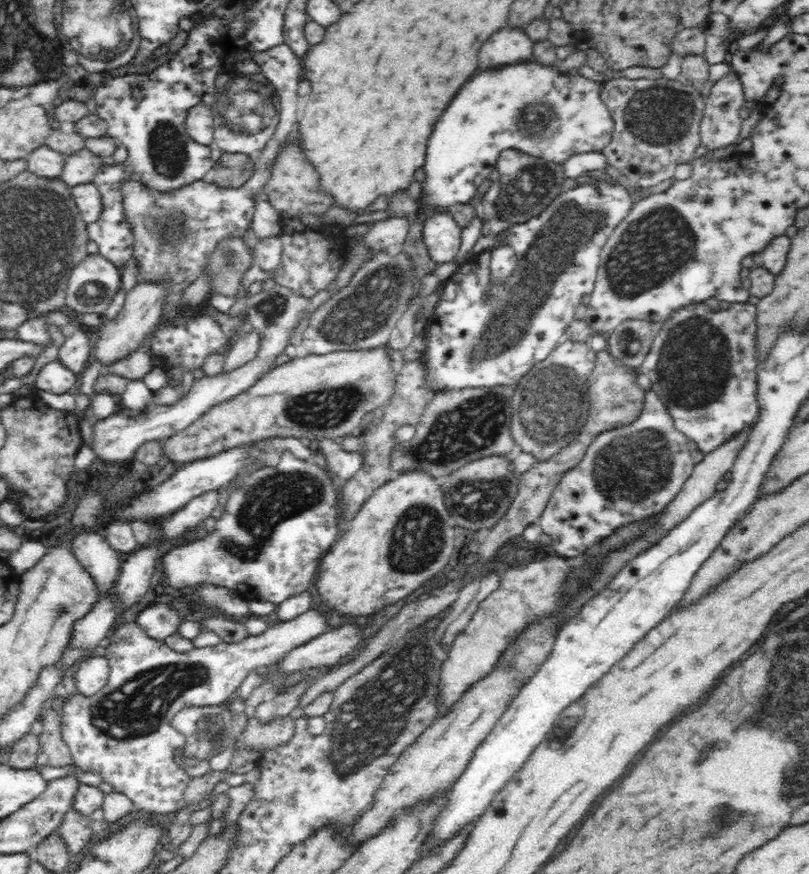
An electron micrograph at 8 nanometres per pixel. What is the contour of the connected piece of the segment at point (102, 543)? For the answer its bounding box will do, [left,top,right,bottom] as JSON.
[74,532,123,595]

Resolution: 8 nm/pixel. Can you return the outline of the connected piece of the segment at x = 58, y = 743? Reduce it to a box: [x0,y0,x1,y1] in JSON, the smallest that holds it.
[37,698,72,770]

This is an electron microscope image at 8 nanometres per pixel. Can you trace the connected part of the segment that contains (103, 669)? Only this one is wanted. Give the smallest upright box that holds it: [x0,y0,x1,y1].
[72,657,109,696]

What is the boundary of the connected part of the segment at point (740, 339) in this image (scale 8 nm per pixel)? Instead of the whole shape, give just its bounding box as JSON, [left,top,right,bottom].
[638,302,758,454]

